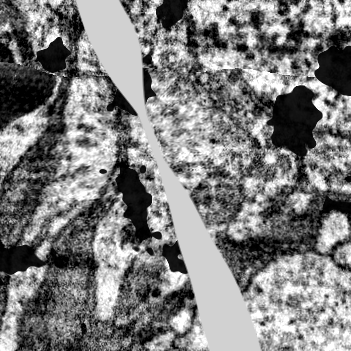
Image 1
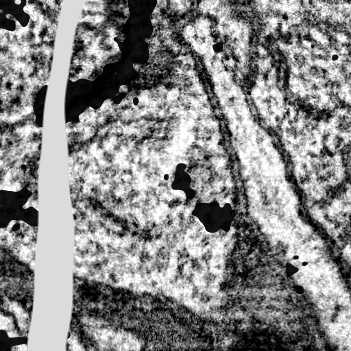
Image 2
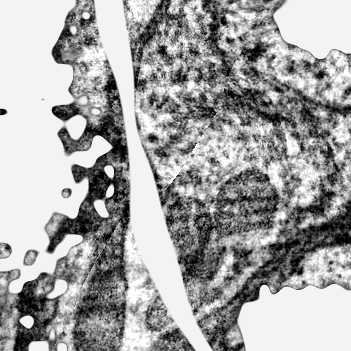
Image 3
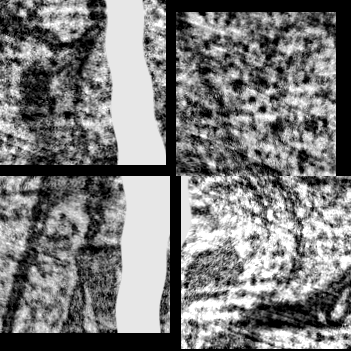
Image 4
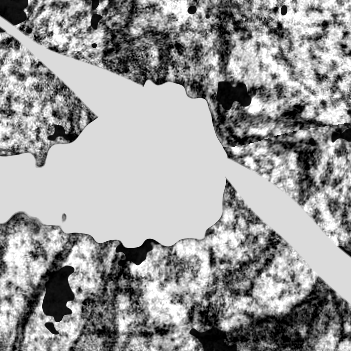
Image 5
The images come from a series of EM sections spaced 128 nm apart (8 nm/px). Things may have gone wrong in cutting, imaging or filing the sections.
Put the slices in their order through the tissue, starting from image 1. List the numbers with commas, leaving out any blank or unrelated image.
1, 3, 4, 5, 2

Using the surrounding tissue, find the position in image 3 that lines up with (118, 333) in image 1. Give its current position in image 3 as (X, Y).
(168, 326)

